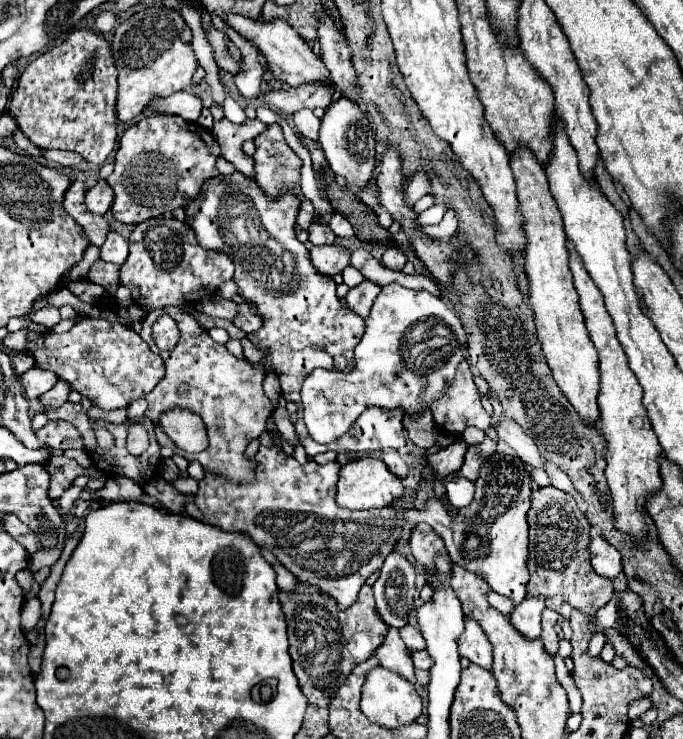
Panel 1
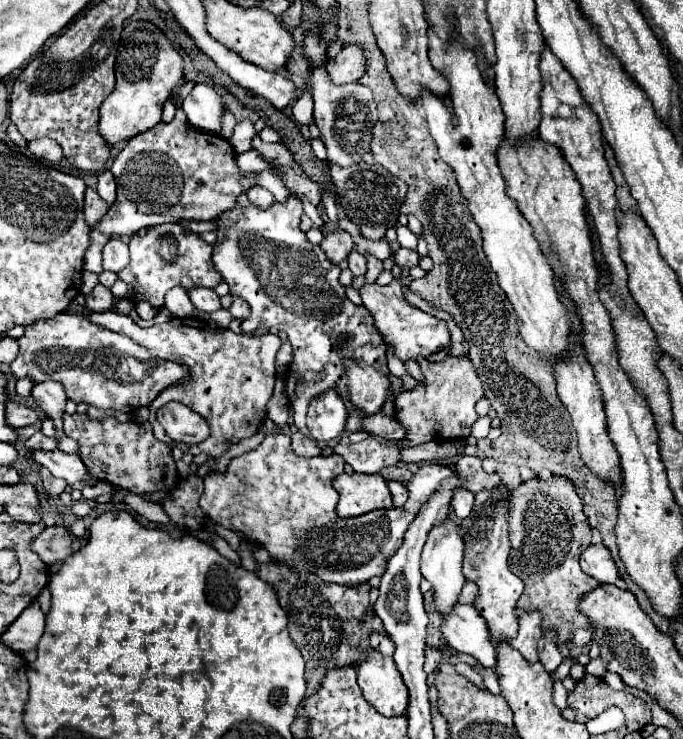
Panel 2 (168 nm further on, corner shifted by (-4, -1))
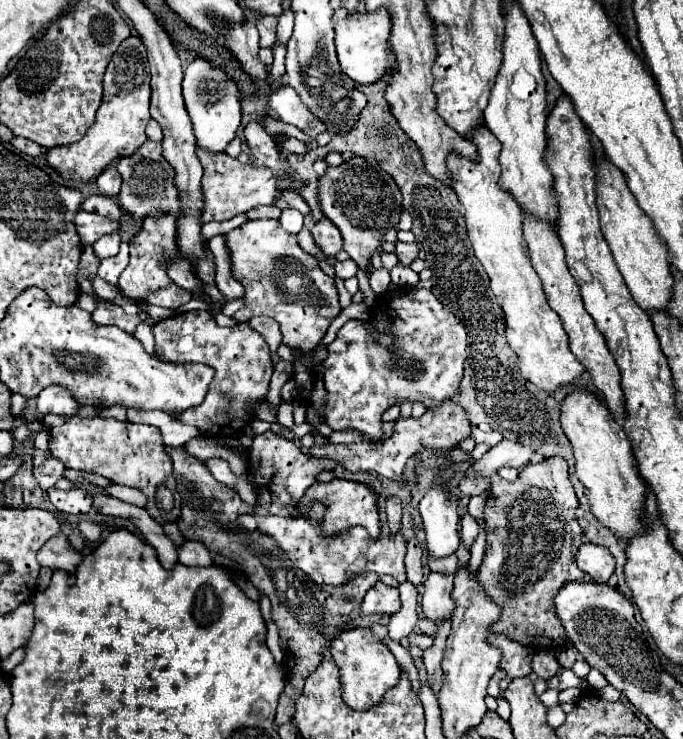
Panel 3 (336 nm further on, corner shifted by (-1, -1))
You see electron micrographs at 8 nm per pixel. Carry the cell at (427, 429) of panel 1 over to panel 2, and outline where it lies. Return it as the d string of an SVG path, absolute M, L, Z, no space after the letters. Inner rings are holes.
M374 414L364 422L364 428L370 428L372 434L384 436L384 438L396 438L402 440L406 438L408 430L396 420L393 416L384 416L384 414Z

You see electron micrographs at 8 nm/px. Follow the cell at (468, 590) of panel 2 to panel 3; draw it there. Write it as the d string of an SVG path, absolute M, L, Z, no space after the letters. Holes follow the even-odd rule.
M455 554L441 559L433 559L429 557L427 564L431 571L443 574L455 574L458 569L458 561Z

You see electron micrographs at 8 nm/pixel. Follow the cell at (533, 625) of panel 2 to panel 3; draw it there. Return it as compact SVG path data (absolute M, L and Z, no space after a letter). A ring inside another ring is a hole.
M489 634L487 642L491 646L497 646L501 650L501 670L507 674L505 680L499 682L499 688L505 692L509 686L509 680L519 676L531 674L531 650L525 650L525 646L501 636L501 634Z

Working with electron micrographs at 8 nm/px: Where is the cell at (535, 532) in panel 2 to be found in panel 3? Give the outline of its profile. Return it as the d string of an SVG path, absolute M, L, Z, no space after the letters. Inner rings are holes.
M555 456L555 458L545 458L543 462L537 464L527 464L519 472L519 478L515 482L507 482L499 476L493 476L487 506L485 506L487 544L477 578L483 592L501 608L501 616L493 622L491 632L503 634L531 650L535 648L555 650L569 644L563 624L555 614L553 598L567 582L585 578L585 572L581 572L575 566L575 554L581 546L583 530L575 516L575 508L579 506L579 502L567 470L569 470L567 462Z

